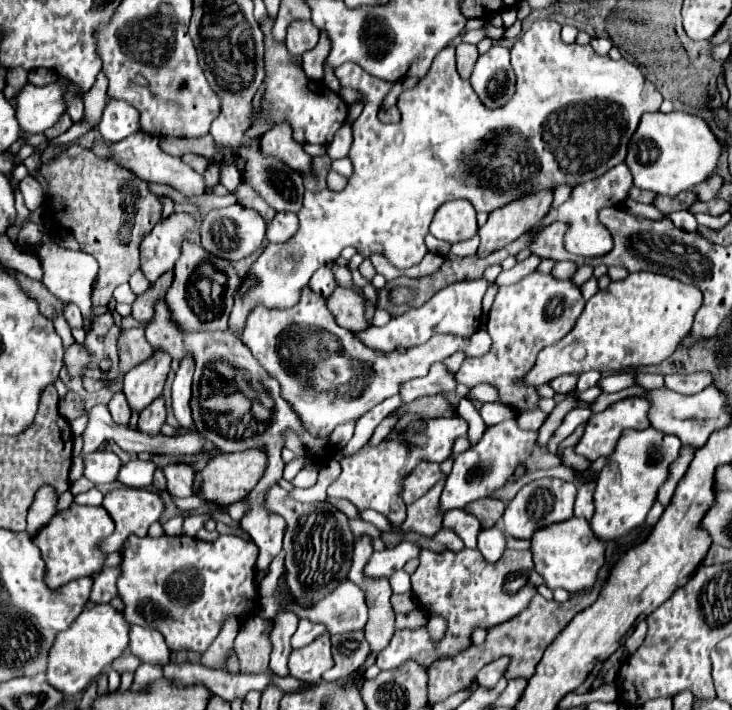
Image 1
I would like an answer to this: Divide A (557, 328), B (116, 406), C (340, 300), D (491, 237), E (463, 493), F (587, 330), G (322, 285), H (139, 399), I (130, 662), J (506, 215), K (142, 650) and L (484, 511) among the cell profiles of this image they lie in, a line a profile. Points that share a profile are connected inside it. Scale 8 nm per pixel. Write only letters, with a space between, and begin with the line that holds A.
A
B
C
D J
E
F
G
H
I
K
L

